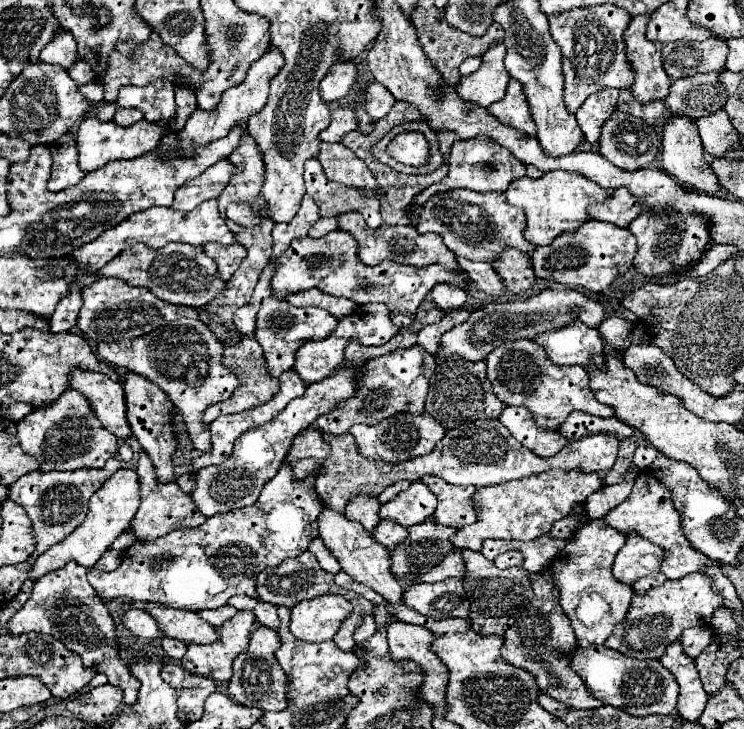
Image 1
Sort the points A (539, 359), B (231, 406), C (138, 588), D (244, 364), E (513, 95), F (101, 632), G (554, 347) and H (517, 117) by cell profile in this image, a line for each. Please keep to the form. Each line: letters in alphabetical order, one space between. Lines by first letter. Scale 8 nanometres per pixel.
A
B D
C
E H
F
G

